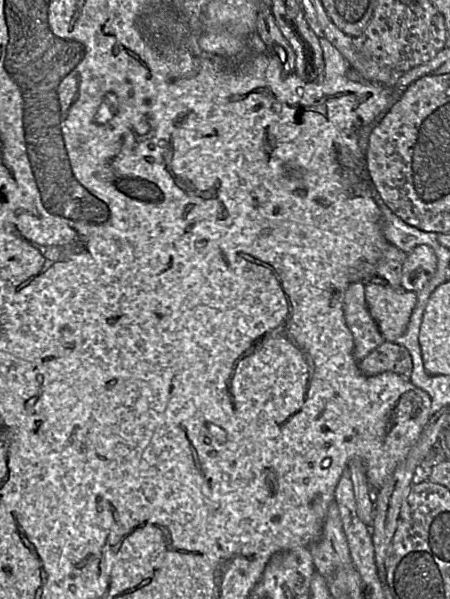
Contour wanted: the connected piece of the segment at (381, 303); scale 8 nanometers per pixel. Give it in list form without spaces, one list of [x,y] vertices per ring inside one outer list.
[[[365,284],[365,299],[385,341],[397,343],[408,326],[417,293],[379,284]]]

